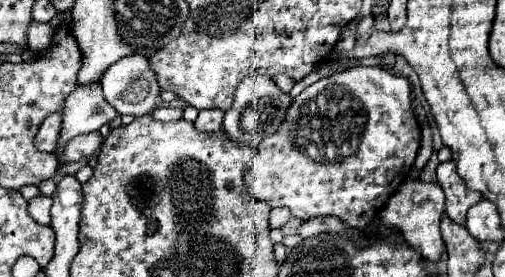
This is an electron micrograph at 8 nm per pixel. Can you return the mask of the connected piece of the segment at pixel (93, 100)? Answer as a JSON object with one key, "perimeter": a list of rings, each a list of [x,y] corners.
{"perimeter":[[[93,84],[93,88],[77,86],[65,100],[63,124],[61,124],[57,146],[53,152],[55,158],[59,160],[59,168],[67,164],[63,152],[71,138],[79,134],[87,134],[87,132],[97,132],[103,124],[113,122],[117,116],[119,114],[109,104],[105,104],[99,84]]]}

